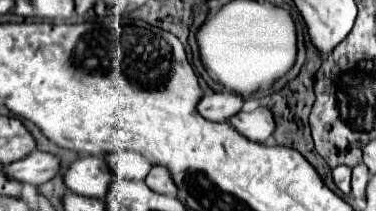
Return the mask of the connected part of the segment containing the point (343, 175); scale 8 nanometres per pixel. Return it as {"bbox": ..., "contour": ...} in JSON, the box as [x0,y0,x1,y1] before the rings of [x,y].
{"bbox":[332,165,352,195],"contour":[[[338,165],[336,169],[332,169],[332,181],[344,195],[350,195],[350,173],[352,169],[346,165]]]}

